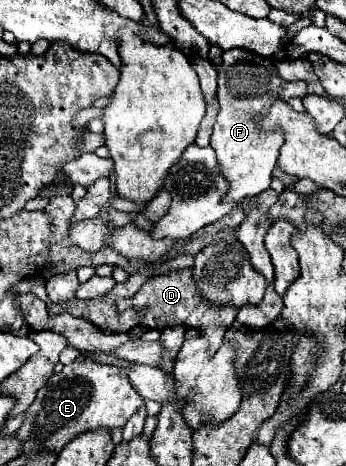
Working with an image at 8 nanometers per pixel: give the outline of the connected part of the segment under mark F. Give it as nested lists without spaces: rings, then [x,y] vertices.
[[[231,48],[223,52],[223,62],[217,68],[219,72],[219,104],[221,112],[213,126],[211,148],[217,152],[217,160],[223,176],[229,182],[227,200],[243,202],[245,198],[257,196],[271,186],[271,172],[277,164],[279,148],[283,144],[283,132],[263,130],[261,118],[269,114],[271,104],[281,98],[285,80],[279,78],[275,62],[263,58],[255,52],[243,48]]]

